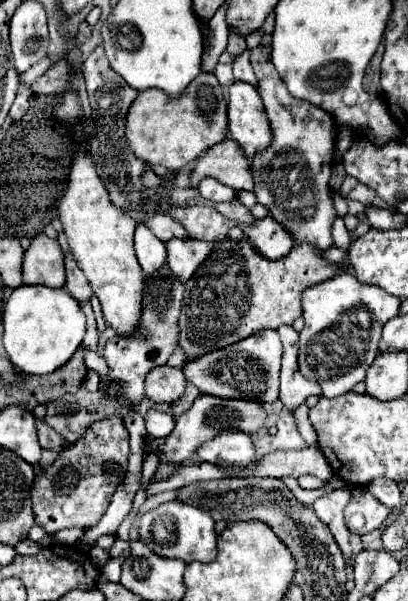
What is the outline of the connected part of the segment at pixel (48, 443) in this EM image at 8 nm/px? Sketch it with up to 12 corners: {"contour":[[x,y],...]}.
{"contour":[[38,422],[38,438],[44,450],[66,448],[62,436]]}

